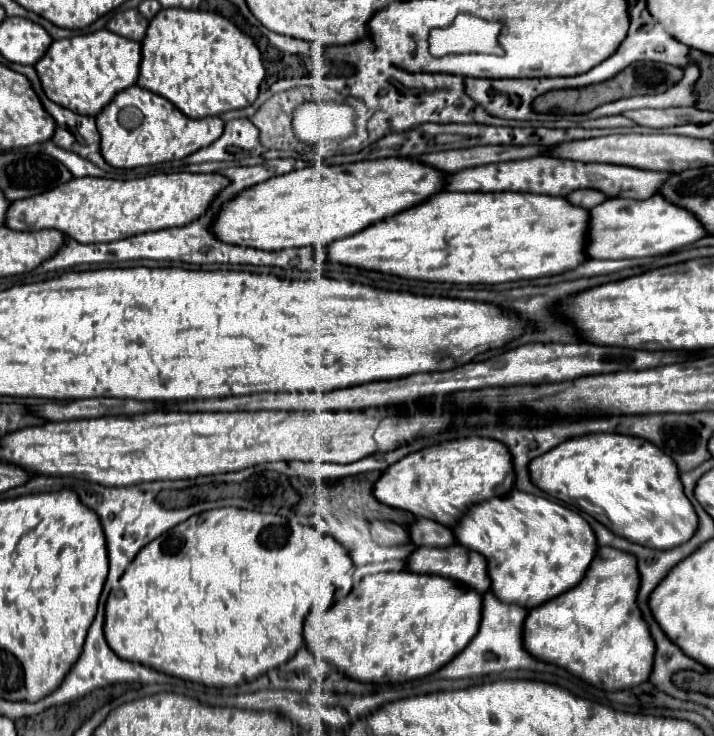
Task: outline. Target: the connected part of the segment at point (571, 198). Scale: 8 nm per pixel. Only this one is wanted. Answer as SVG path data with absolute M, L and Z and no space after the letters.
M582 188L582 190L574 190L572 194L566 196L568 202L572 202L574 206L582 206L582 208L592 208L592 206L598 206L600 202L604 202L608 196L600 190L594 190L594 188Z

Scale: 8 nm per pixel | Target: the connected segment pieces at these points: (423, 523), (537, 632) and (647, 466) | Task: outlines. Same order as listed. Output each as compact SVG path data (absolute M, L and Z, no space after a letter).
M418 518L408 530L410 530L410 540L416 546L444 548L444 546L456 544L456 536L450 528L440 526L438 522L432 522L428 518Z
M600 548L576 588L530 610L524 624L526 650L602 690L626 690L646 682L652 674L656 644L636 604L636 588L640 588L636 556Z
M586 434L530 462L532 482L556 500L590 514L616 536L670 550L692 538L698 516L684 494L678 466L658 446L624 434Z

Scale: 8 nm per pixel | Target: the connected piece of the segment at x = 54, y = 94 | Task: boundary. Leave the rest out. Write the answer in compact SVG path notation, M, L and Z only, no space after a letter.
M98 30L92 34L80 34L74 38L54 40L42 60L34 66L46 96L78 114L98 116L114 96L136 84L142 60L142 44L116 36L110 30Z

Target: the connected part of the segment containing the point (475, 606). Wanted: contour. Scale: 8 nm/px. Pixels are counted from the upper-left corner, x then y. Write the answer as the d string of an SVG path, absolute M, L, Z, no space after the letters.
M380 572L380 574L370 574L364 576L360 580L360 584L356 584L352 588L352 592L336 602L328 612L310 612L306 622L304 622L304 638L306 638L306 646L322 660L334 664L338 670L342 670L348 678L352 680L360 680L360 682L374 682L374 684L396 684L396 682L408 682L408 680L416 680L422 676L428 676L436 670L440 670L444 664L448 664L456 654L460 654L460 650L464 650L464 646L468 646L468 642L476 636L478 628L482 622L482 596L476 594L476 590L462 586L456 580L450 578L440 578L440 576L428 576L428 574L416 574L416 572Z

